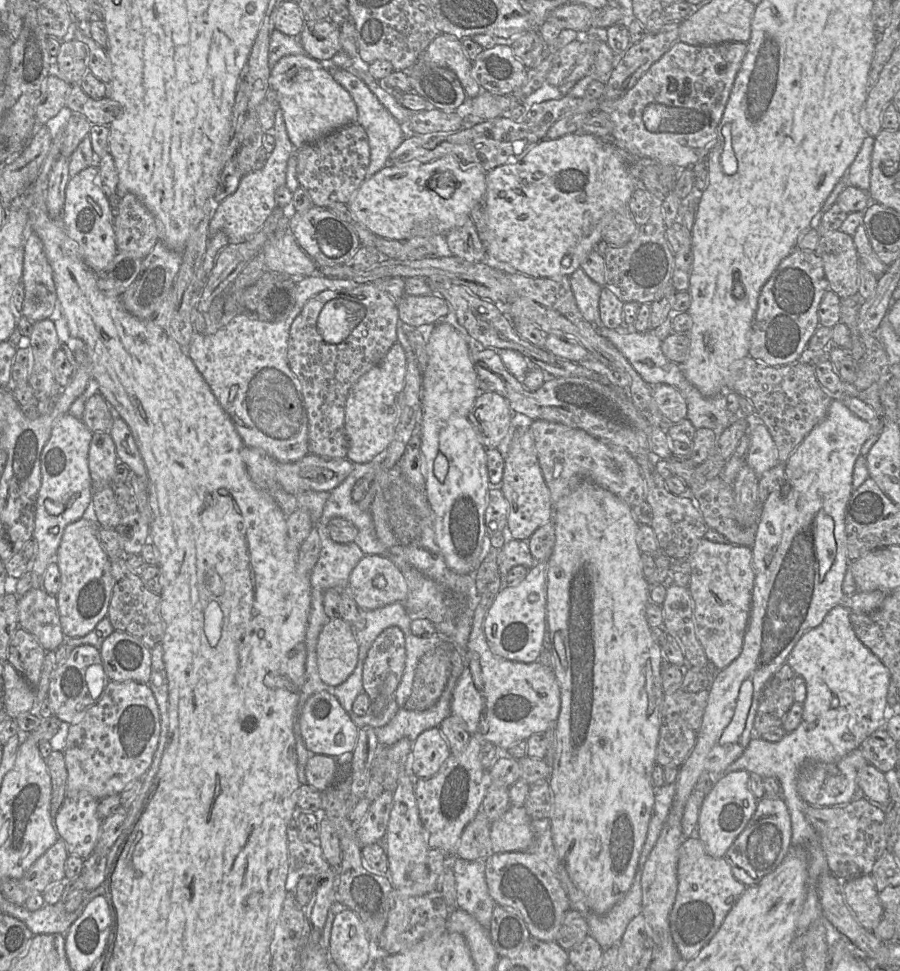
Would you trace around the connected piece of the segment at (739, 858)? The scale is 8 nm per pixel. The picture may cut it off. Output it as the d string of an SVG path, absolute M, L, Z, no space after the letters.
M764 797L758 800L754 815L728 848L724 859L730 865L733 876L737 880L746 887L752 886L781 864L792 846L791 839L791 817L784 799Z

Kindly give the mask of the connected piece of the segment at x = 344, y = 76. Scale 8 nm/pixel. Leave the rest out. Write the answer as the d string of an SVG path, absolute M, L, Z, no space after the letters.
M331 60L320 62L322 62L323 67L330 73L331 77L350 94L357 107L357 123L364 128L368 136L370 154L366 178L369 178L387 165L390 154L403 142L406 136L409 135L408 130L406 127L402 127L360 78L346 70L334 66Z

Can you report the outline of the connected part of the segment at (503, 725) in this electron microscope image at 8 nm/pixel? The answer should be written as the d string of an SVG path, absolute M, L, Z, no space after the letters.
M503 577L494 578L472 613L471 632L467 643L465 667L454 687L451 700L451 714L459 718L466 731L480 742L491 742L506 751L514 743L527 740L537 733L545 733L556 721L560 711L560 689L554 671L539 661L524 663L509 661L494 656L487 644L483 622L499 590L504 586Z

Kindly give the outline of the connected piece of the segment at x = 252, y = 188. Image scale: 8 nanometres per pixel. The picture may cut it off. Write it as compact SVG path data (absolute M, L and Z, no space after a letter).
M282 110L275 112L272 134L275 145L264 167L244 175L241 178L237 190L213 207L212 217L208 226L210 238L217 232L223 231L227 235L229 243L242 243L261 228L275 208L275 191L278 187L285 185L287 161L289 157L296 152L287 134Z

